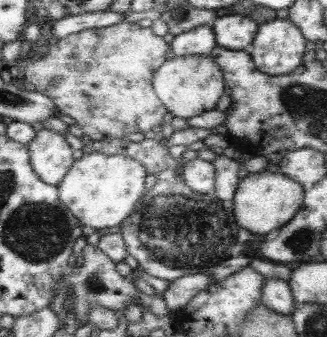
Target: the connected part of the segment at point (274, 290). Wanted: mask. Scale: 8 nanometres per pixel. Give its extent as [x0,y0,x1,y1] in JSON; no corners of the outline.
[260,278,295,316]

